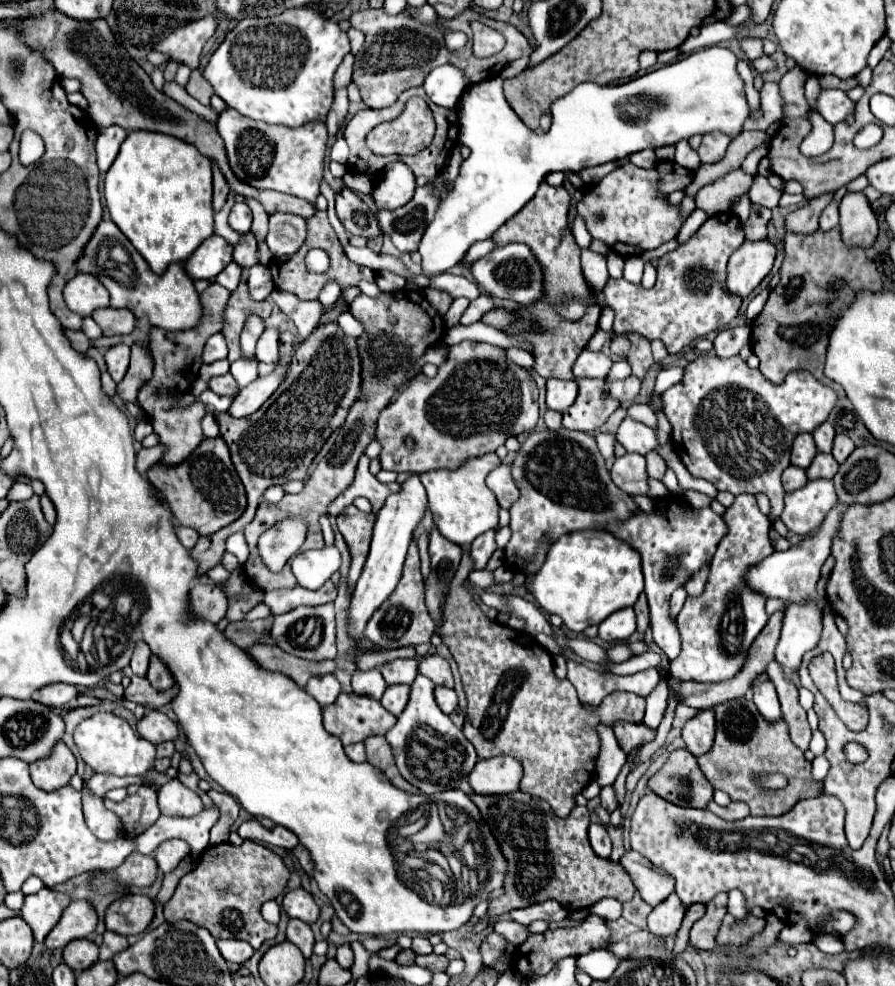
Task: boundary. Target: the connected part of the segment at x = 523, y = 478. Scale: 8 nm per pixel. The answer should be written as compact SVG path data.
M567 429L531 433L511 463L511 475L521 497L509 509L513 537L505 547L505 559L507 567L515 573L541 545L543 535L555 541L571 531L593 529L615 519L625 521L637 509L633 499L613 485L595 437L589 433Z

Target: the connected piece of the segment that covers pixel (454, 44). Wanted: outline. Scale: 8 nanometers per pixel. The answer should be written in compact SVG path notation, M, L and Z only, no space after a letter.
M445 33L445 43L447 43L447 47L449 49L461 49L465 43L467 43L467 37L465 37L465 33Z

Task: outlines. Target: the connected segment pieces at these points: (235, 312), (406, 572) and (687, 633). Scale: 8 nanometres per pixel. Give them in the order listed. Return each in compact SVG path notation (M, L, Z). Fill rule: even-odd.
M243 279L243 285L239 285L239 289L235 293L231 293L229 303L227 303L227 313L225 313L225 325L223 325L223 335L227 339L229 345L229 361L237 361L239 359L239 333L245 325L245 321L251 314L258 314L262 319L266 319L271 315L272 305L268 301L251 301L249 299L249 289L247 289L247 281Z
M411 541L407 559L403 565L403 575L391 597L383 601L383 605L373 613L373 617L367 623L365 635L369 641L373 641L381 649L399 649L399 647L409 647L409 645L419 645L419 643L429 643L435 627L433 621L427 613L425 601L423 601L423 575L419 571L419 555L417 555L417 543Z
M745 493L735 497L735 503L725 511L723 519L729 523L729 533L719 543L705 589L699 597L689 595L677 617L681 655L669 665L669 673L679 681L717 683L731 679L741 669L747 649L769 621L765 613L765 595L753 591L745 583L745 573L751 565L761 563L773 553L769 517L759 511L755 497Z

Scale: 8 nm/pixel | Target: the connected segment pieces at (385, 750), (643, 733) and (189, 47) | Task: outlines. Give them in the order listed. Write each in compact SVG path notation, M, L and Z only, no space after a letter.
M369 737L365 741L365 749L367 749L367 761L371 765L379 767L395 787L399 787L399 789L403 789L407 793L419 793L413 785L409 785L399 775L397 765L395 765L395 759L393 759L393 753L391 753L391 747L389 747L389 743L387 743L385 737Z
M619 723L615 727L617 741L625 753L629 753L639 743L649 743L655 737L655 731L647 729L643 723Z
M207 15L199 21L193 21L191 25L185 25L183 29L177 29L175 33L167 35L163 41L155 45L155 51L169 55L171 59L189 65L191 69L199 67L199 55L205 45L205 41L215 33L217 21L213 15Z

